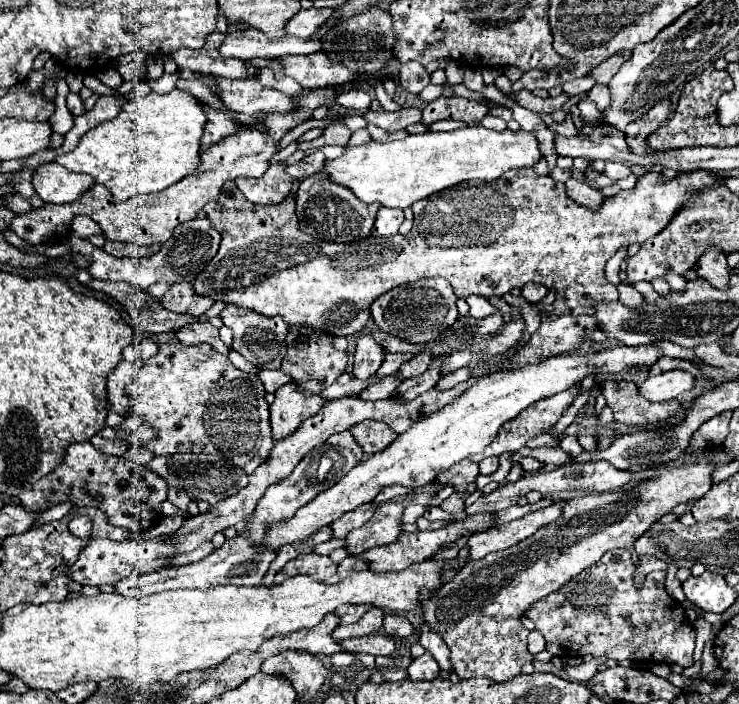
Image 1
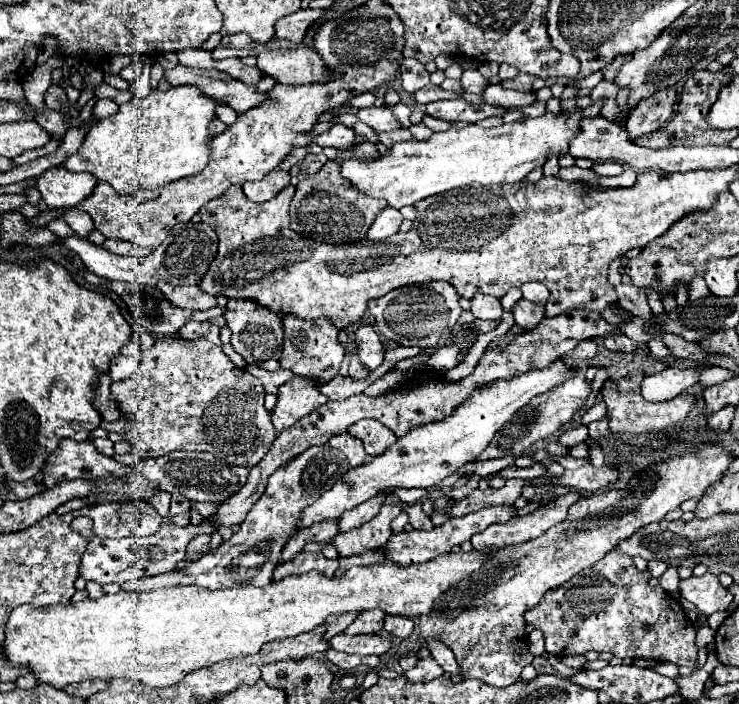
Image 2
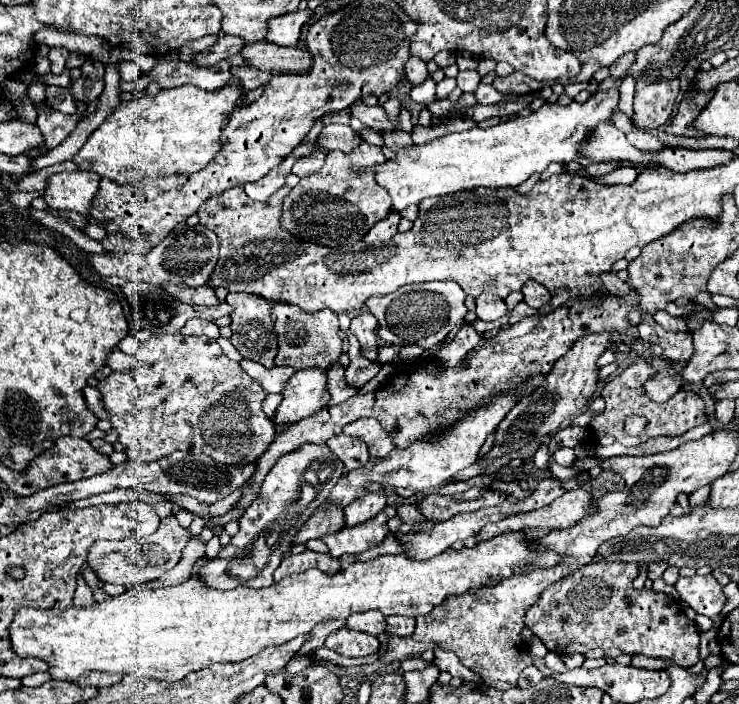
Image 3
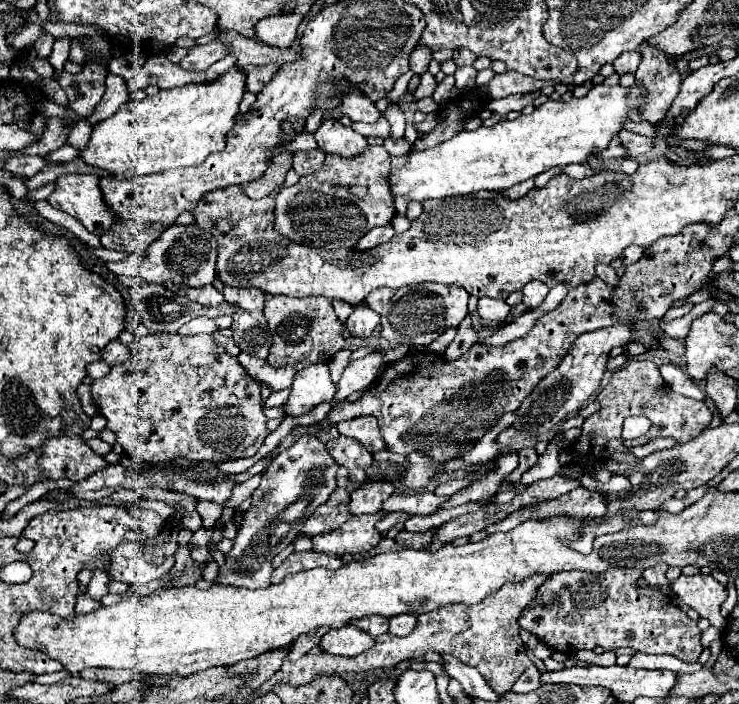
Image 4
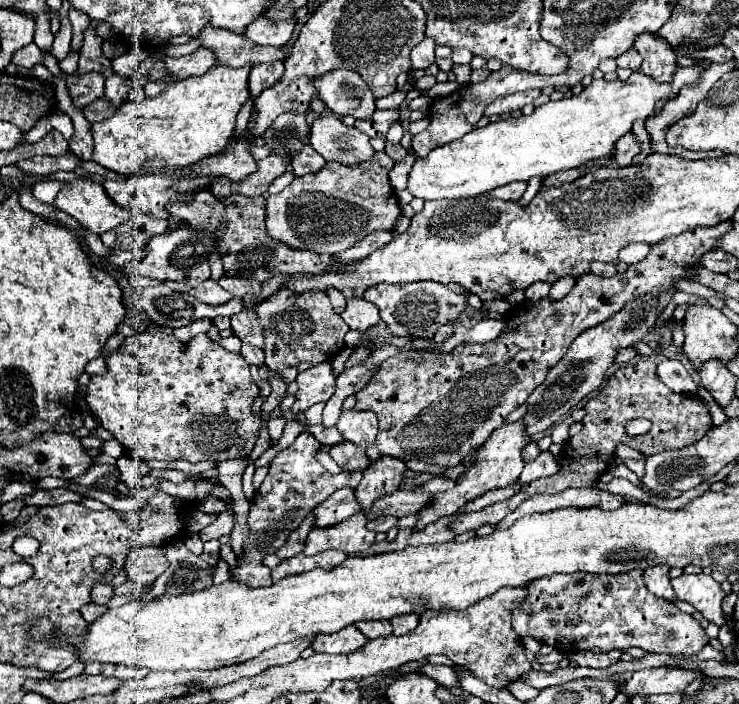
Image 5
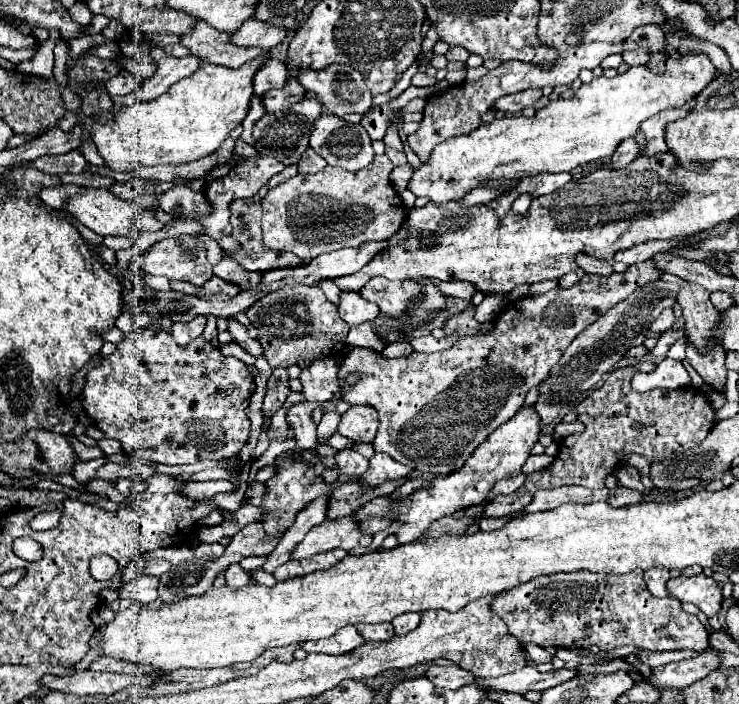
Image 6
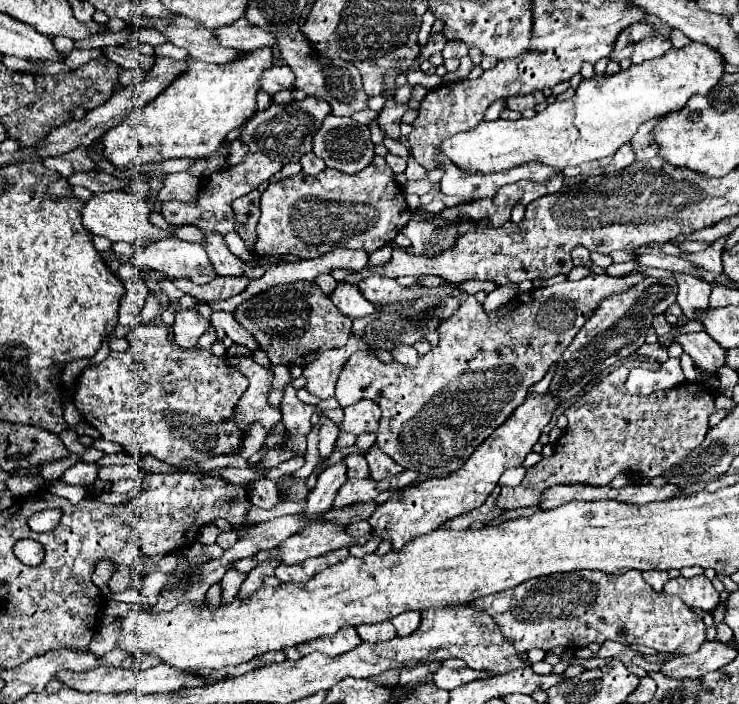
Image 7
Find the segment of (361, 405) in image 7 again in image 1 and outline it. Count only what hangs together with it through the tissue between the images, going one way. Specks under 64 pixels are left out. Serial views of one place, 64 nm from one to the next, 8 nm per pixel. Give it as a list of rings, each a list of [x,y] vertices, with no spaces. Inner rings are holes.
[[[364,420],[350,428],[352,436],[356,438],[358,446],[370,456],[372,452],[380,452],[380,448],[386,448],[392,444],[392,440],[398,436],[388,424],[376,422],[376,420]]]

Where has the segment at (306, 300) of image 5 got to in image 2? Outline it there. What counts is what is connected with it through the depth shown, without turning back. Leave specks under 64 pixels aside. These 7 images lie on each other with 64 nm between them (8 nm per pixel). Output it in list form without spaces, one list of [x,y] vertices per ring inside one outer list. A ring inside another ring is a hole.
[[[284,316],[284,352],[280,366],[292,370],[296,376],[316,378],[320,382],[330,382],[338,376],[344,360],[344,348],[338,342],[338,330],[328,324],[328,320],[296,320],[296,316]]]

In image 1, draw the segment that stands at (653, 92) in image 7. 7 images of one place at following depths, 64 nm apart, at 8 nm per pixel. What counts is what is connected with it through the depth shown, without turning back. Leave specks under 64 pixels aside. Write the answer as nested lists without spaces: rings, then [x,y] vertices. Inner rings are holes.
[[[466,126],[452,132],[432,132],[426,130],[422,134],[410,134],[404,140],[398,142],[368,142],[362,146],[346,146],[344,154],[336,160],[324,160],[322,172],[336,184],[346,186],[352,190],[362,202],[380,202],[386,208],[408,208],[416,200],[422,200],[430,194],[436,194],[440,190],[446,190],[450,186],[456,186],[466,180],[496,180],[506,170],[520,170],[520,168],[532,168],[540,160],[540,148],[536,142],[536,136],[526,130],[486,130],[484,126]]]

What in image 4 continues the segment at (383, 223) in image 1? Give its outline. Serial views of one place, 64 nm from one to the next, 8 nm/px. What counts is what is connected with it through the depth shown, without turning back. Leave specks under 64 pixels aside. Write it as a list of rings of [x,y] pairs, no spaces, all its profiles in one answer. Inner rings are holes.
[[[392,222],[390,224],[386,224],[386,226],[376,226],[376,228],[372,228],[364,238],[360,238],[358,240],[358,248],[360,250],[366,250],[366,248],[374,248],[374,246],[378,246],[378,244],[384,244],[384,242],[388,242],[392,236],[394,236],[396,232],[394,232],[394,226],[392,226]]]

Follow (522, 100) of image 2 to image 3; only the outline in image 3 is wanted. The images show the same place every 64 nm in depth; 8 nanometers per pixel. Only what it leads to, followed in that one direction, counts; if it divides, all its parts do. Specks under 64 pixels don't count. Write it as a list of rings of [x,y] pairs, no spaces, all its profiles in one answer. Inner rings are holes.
[[[480,84],[480,88],[476,90],[476,98],[480,104],[496,104],[496,102],[506,102],[506,100],[516,100],[518,96],[514,94],[502,94],[498,92],[492,84]]]

